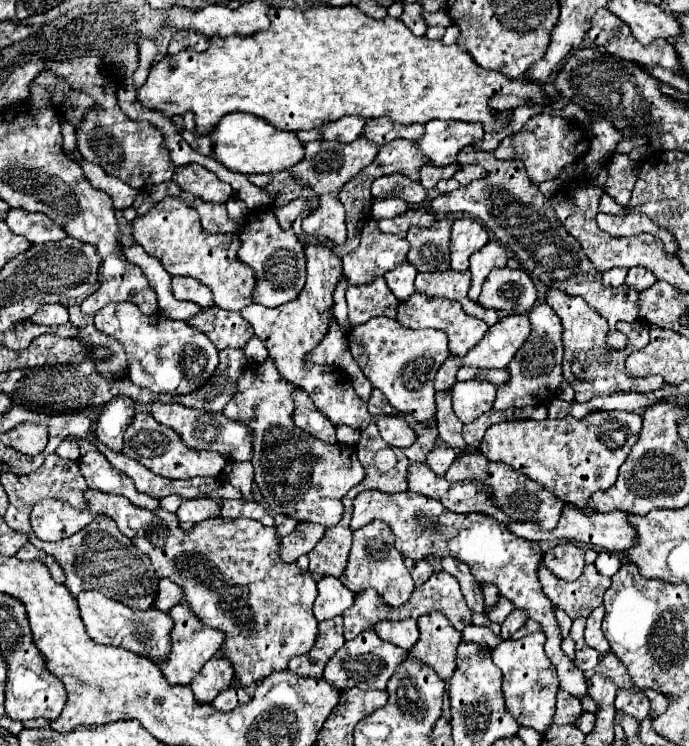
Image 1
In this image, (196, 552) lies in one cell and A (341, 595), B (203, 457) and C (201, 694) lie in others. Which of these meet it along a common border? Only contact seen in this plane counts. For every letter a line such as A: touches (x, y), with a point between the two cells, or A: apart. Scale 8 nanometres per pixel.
A: touches (313, 604)
B: apart
C: touches (229, 661)

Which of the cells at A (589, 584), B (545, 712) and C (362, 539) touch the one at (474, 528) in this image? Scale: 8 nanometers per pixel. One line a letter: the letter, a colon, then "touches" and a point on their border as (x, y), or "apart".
A: touches (542, 587)
B: touches (549, 659)
C: touches (391, 531)

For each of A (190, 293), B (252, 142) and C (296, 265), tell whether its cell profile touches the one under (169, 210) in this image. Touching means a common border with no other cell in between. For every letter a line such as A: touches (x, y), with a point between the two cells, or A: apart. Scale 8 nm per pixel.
A: touches (198, 281)
B: apart
C: touches (247, 265)

